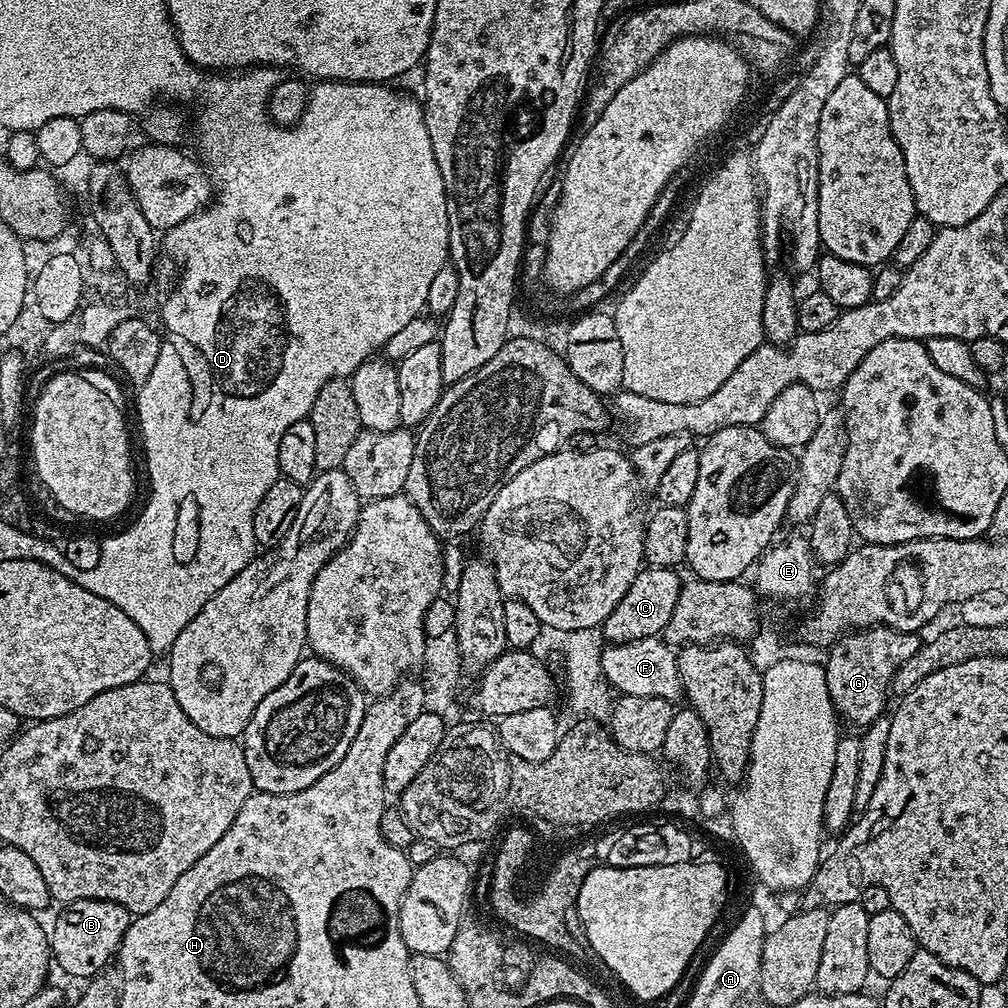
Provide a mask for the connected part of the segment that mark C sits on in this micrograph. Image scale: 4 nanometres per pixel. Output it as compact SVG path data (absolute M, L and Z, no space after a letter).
M641 567L640 573L634 578L634 582L626 594L622 594L622 600L604 620L602 633L608 644L625 644L651 636L659 637L664 628L670 622L670 614L674 612L674 602L678 600L682 577L679 571L671 568Z

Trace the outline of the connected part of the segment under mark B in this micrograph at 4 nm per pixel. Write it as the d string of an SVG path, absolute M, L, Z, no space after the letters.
M79 900L65 904L59 909L56 921L50 924L50 947L55 967L60 967L68 976L77 976L80 982L96 978L108 963L113 963L119 953L120 943L126 930L132 924L133 913L128 912L118 902L105 900Z

